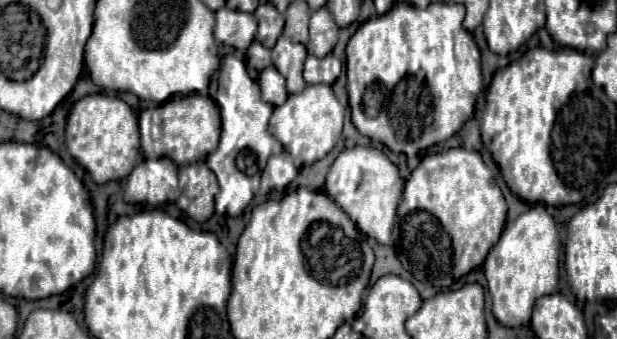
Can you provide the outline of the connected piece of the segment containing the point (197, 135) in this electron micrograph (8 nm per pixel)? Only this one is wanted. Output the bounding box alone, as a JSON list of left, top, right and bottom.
[139,93,221,164]

